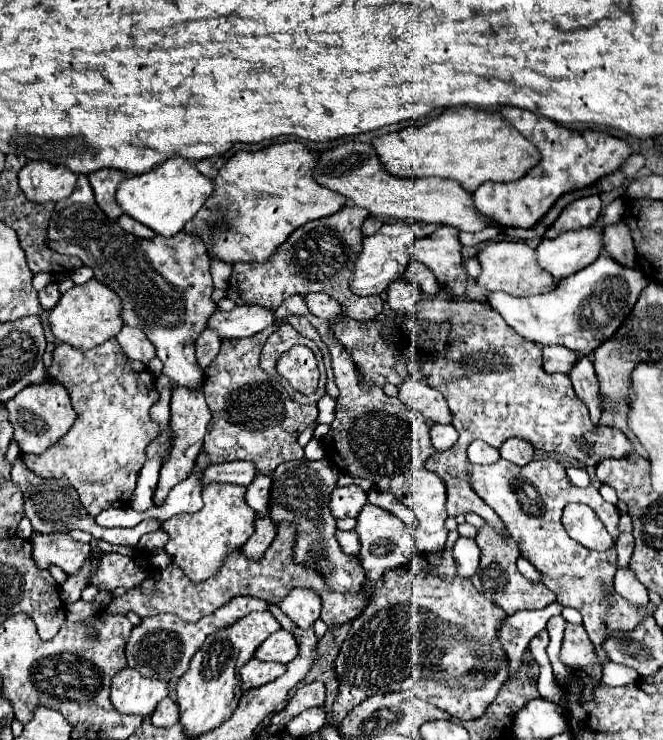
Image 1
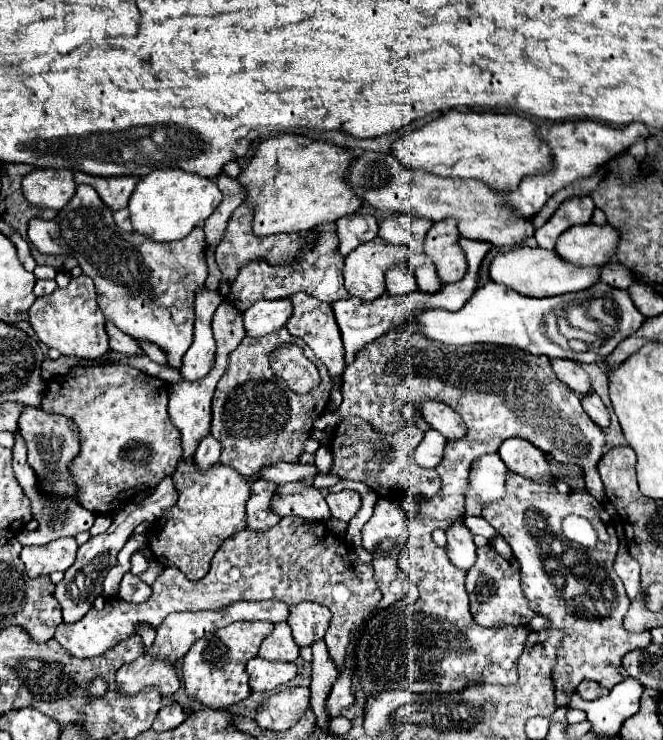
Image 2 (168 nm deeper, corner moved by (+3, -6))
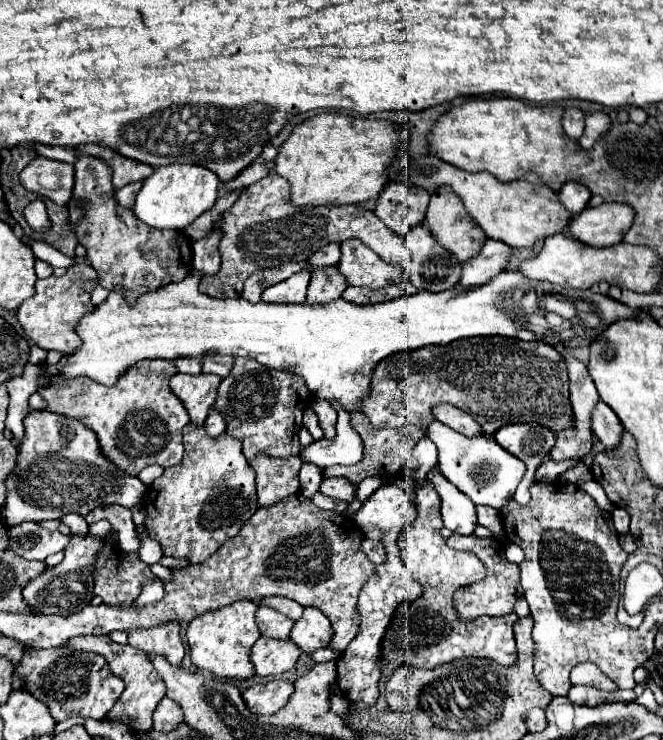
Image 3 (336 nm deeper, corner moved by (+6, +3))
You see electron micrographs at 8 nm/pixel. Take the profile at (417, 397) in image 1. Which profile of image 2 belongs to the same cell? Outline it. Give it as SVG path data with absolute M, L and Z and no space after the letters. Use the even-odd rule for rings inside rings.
M428 401L422 405L422 417L430 423L432 429L442 433L448 441L462 439L466 435L466 425L462 417L446 403Z

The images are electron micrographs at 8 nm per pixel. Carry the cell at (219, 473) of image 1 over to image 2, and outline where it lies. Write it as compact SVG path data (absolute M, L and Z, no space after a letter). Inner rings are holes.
M276 463L274 467L264 469L260 473L260 479L272 481L272 483L290 483L290 481L304 481L314 479L318 475L316 465L302 465L302 463Z

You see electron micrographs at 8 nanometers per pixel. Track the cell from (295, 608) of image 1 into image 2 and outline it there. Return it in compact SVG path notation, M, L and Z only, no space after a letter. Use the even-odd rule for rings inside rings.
M318 603L292 605L292 615L288 617L288 625L292 627L292 635L298 647L308 647L314 641L322 639L328 623L330 611Z

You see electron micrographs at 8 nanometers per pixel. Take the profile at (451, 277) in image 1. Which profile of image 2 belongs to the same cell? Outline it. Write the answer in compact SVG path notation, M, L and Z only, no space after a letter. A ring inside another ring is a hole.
M452 217L436 221L432 225L432 229L426 233L424 253L436 263L442 283L460 281L468 269L464 251L460 247L458 221Z

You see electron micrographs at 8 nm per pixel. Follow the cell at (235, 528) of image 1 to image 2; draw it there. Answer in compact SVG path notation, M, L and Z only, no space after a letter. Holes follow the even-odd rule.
M182 457L178 461L178 469L172 475L174 487L178 491L178 501L170 507L164 509L162 517L152 525L152 531L148 535L148 547L154 555L154 559L158 563L172 565L178 567L188 579L198 581L202 579L208 569L210 569L210 561L214 557L214 553L218 551L218 547L224 543L224 539L228 539L230 535L242 531L246 527L246 501L250 497L250 481L246 477L240 477L240 473L228 465L212 465L212 469L208 471L198 471L194 465L194 457Z

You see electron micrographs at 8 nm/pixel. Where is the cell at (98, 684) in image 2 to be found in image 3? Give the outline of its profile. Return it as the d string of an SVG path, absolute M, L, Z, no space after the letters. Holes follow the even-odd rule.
M61 646L25 654L17 672L25 680L25 688L29 688L37 700L47 704L57 722L67 718L105 718L125 688L123 680L109 672L105 658L99 654L65 652Z

